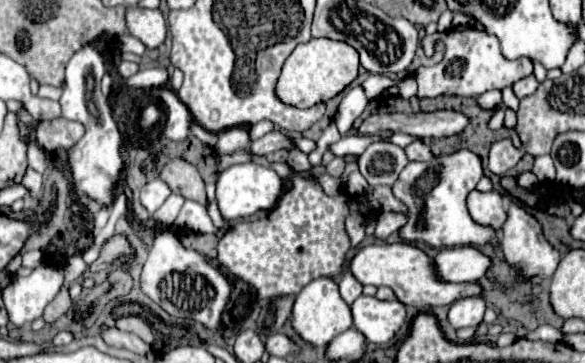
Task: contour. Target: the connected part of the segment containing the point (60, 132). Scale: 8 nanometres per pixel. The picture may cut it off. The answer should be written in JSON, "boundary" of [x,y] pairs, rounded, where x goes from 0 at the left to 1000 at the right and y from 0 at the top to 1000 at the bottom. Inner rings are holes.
{"boundary":[[[103,322],[89,333],[68,333],[62,344],[62,366],[65,366],[65,394],[85,421],[96,410],[126,405],[144,372],[144,344]]]}

